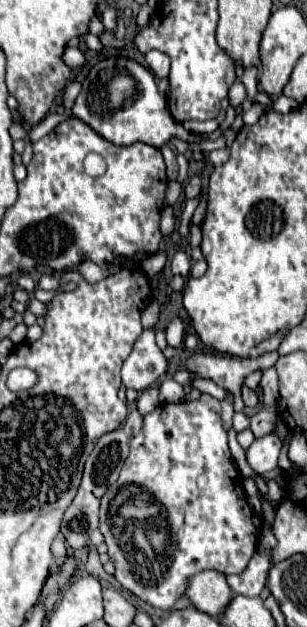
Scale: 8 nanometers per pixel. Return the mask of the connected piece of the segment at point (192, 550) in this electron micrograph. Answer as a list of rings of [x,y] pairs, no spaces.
[[[202,395],[198,401],[178,401],[178,403],[160,403],[152,413],[144,415],[144,425],[140,433],[130,441],[130,455],[124,461],[124,467],[120,471],[120,477],[114,485],[108,487],[106,495],[102,497],[102,507],[100,507],[100,531],[104,535],[104,541],[108,545],[108,555],[116,567],[116,579],[118,583],[132,591],[136,597],[142,601],[158,607],[158,609],[170,609],[174,601],[184,595],[186,589],[186,579],[190,575],[196,575],[198,571],[204,569],[216,569],[224,575],[232,573],[242,573],[246,569],[246,563],[256,551],[256,541],[260,537],[260,517],[248,507],[246,503],[246,493],[242,489],[242,479],[232,463],[232,455],[228,449],[228,435],[222,427],[220,419],[220,401],[214,399],[212,395]]]

